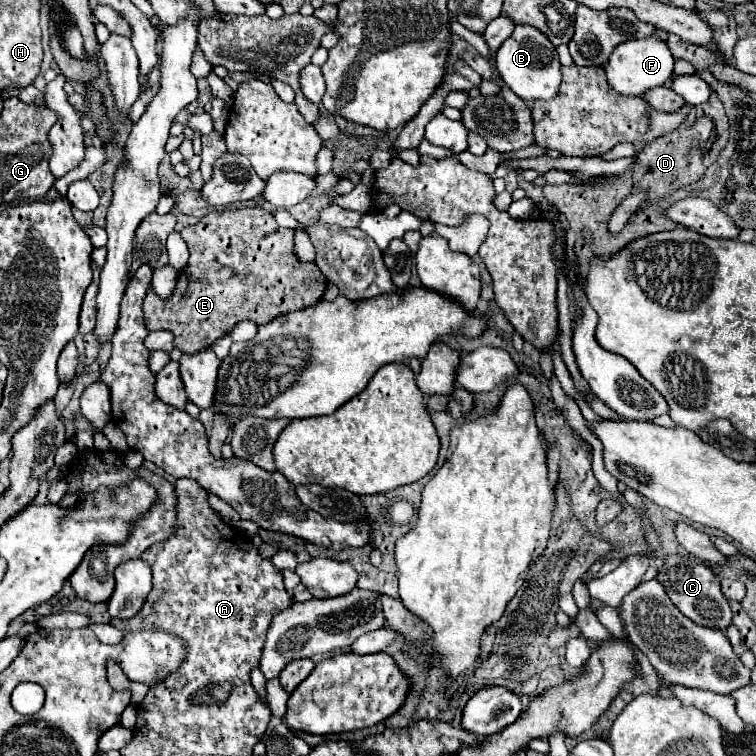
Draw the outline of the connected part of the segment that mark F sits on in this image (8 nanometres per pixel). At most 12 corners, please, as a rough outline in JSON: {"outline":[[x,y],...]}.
{"outline":[[659,36],[617,46],[605,66],[619,94],[643,96],[673,76]]}

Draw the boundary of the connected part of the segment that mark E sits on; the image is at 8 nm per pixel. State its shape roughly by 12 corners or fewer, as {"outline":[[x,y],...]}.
{"outline":[[263,208],[183,228],[149,330],[187,354],[321,300],[327,278]]}

